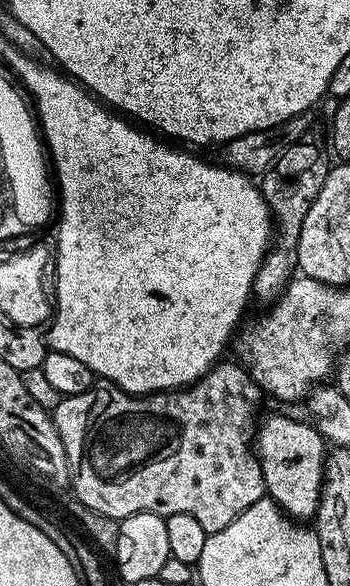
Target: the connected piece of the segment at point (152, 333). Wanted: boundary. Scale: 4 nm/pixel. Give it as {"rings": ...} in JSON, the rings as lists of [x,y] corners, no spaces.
{"rings":[[[30,55],[28,62],[32,62],[26,64],[30,72],[30,84],[25,91],[28,94],[36,94],[36,98],[32,101],[36,109],[36,120],[42,135],[46,137],[53,171],[54,168],[58,171],[56,188],[60,193],[60,215],[57,217],[58,256],[56,252],[58,300],[56,296],[56,311],[49,325],[49,328],[51,327],[50,336],[48,335],[49,347],[60,354],[71,355],[72,358],[82,362],[95,377],[103,376],[106,379],[103,381],[109,382],[113,387],[123,388],[131,394],[169,392],[184,388],[187,384],[195,384],[205,372],[210,371],[223,359],[222,351],[225,350],[226,343],[233,338],[234,331],[236,331],[235,336],[239,331],[238,323],[242,320],[242,311],[245,310],[246,303],[251,303],[252,300],[253,279],[256,278],[257,270],[272,244],[272,217],[270,208],[262,196],[261,187],[244,172],[227,166],[217,168],[216,165],[193,156],[190,153],[193,151],[183,150],[169,143],[157,144],[149,136],[151,135],[149,131],[141,127],[133,128],[130,125],[133,123],[129,119],[111,110],[69,75],[45,68],[42,62]]]}

